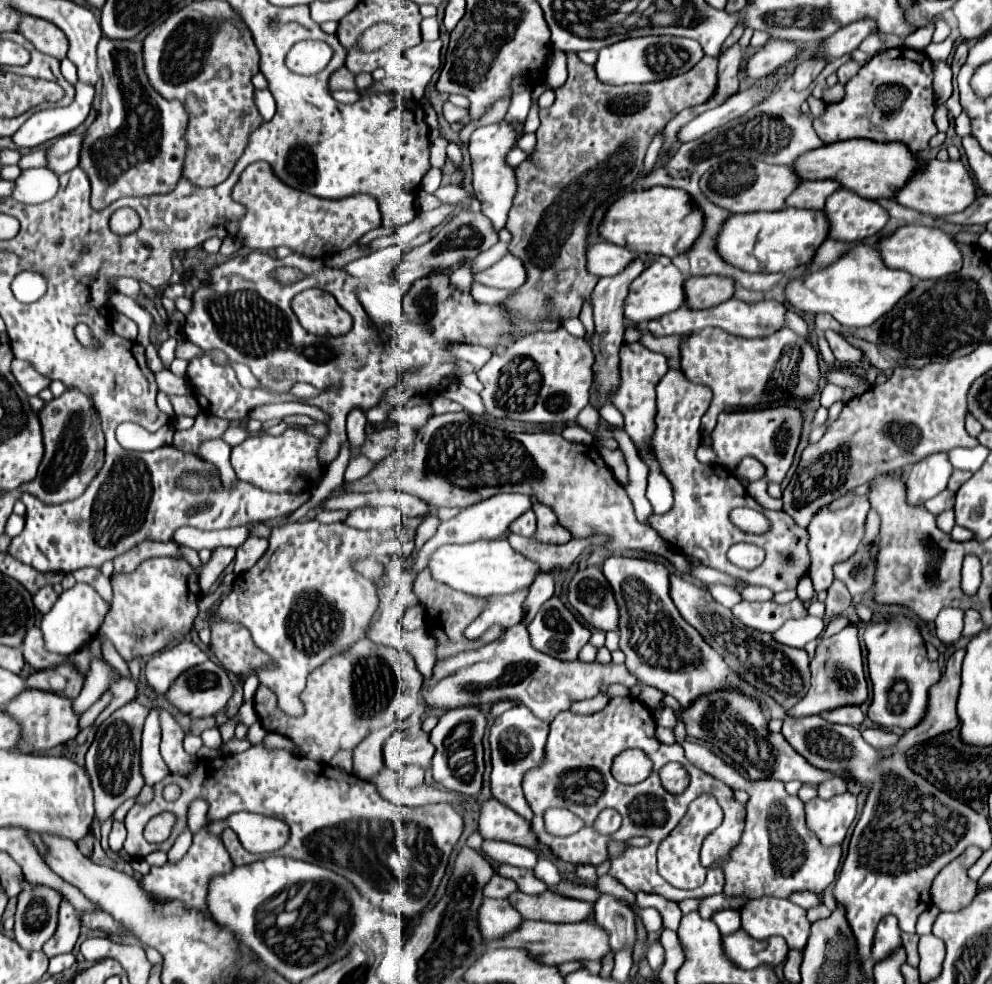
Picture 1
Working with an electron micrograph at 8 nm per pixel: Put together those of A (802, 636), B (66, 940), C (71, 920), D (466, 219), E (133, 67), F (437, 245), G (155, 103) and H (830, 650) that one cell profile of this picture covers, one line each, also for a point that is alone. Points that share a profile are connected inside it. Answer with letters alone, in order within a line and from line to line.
A
B C
D F
E G
H

